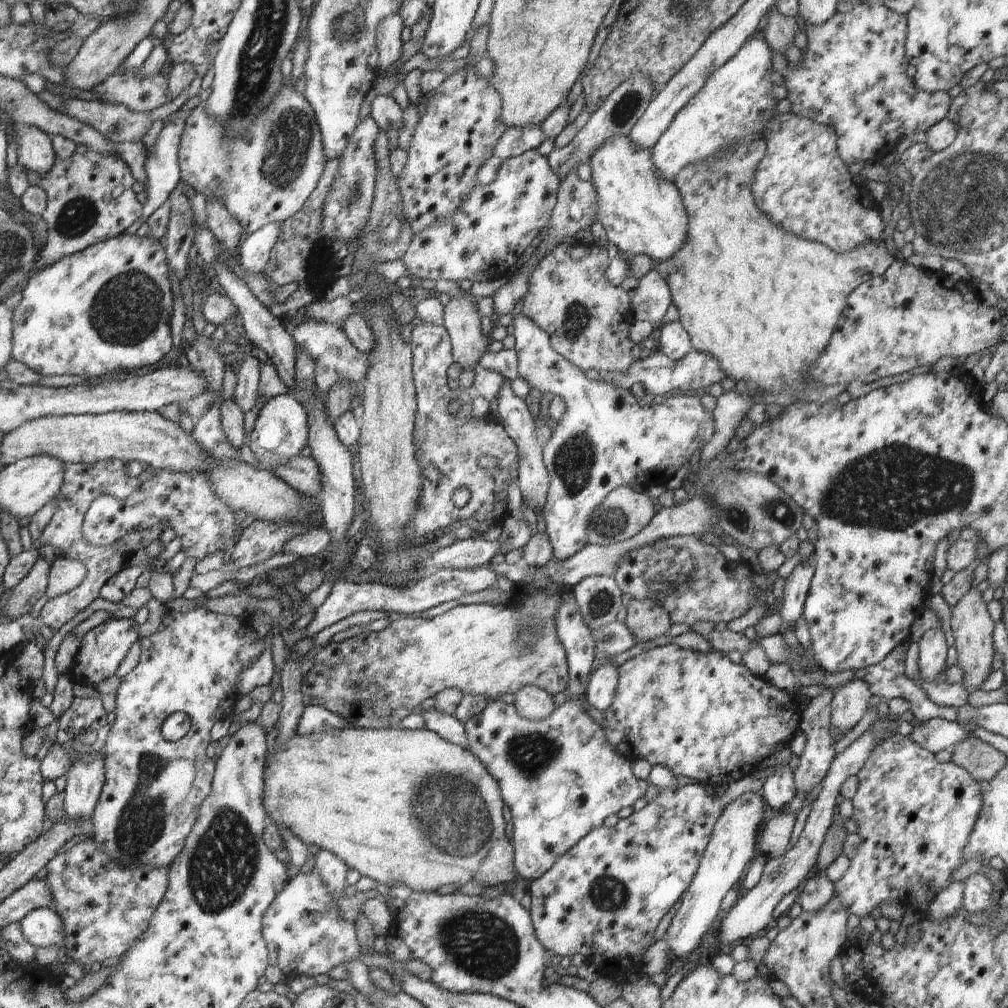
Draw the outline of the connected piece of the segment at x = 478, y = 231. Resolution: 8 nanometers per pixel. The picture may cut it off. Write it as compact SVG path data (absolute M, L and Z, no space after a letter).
M529 150L520 156L507 158L503 160L496 179L486 186L476 185L470 196L449 219L441 225L431 225L415 234L401 259L406 268L422 280L470 280L474 283L502 276L509 277L512 267L524 256L526 248L530 247L532 240L548 224L557 203L559 184L560 180L550 168L547 158L537 150Z

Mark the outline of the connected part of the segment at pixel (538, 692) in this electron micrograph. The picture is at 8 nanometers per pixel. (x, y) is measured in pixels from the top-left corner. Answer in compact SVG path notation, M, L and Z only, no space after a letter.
M532 685L523 686L514 694L517 713L531 721L544 720L557 707L549 692Z

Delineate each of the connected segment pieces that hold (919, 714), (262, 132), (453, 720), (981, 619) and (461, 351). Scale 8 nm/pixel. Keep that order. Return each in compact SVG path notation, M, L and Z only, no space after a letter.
M911 640L902 641L902 644L898 644L897 647L894 647L894 650L890 652L884 660L881 660L878 664L866 666L862 673L856 673L856 677L866 681L874 690L875 694L882 700L886 699L889 701L892 698L904 698L904 700L910 702L910 711L913 716L916 717L916 720L920 720L921 723L929 721L930 719L944 719L950 722L957 721L959 710L956 707L937 705L928 698L928 695L918 683L906 677L906 673L904 672L905 656L910 643Z
M283 76L283 83L271 103L253 123L249 124L245 138L227 139L223 124L206 110L206 101L199 102L185 120L177 159L182 182L187 182L208 199L216 199L240 223L242 238L256 232L268 223L283 223L298 212L324 172L325 152L322 135L312 105L294 89L290 76Z
M434 707L426 711L420 710L418 713L424 716L426 729L435 732L456 746L467 748L468 739L465 726L454 715L445 715Z
M970 588L964 596L951 608L951 629L955 640L955 648L958 654L958 664L963 668L963 682L969 694L974 689L981 687L984 679L991 673L990 668L993 661L994 643L992 631L994 620L990 617L987 605L982 599L982 593L977 588Z
M453 296L443 307L442 325L448 331L453 357L462 371L475 370L488 351L490 337L482 336L480 318L477 303L468 297Z

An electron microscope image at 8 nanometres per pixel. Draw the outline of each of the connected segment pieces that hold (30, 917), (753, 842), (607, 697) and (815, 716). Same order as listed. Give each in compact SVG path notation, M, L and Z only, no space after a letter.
M46 907L31 910L18 924L23 937L36 949L56 945L62 952L65 928L62 918L56 914L56 911Z
M753 791L743 793L723 807L692 882L681 895L680 908L667 928L665 939L671 948L672 959L681 959L690 954L712 927L712 922L719 917L722 898L728 890L738 886L748 867L758 856L757 838L768 814L765 800L759 792Z
M610 657L606 659L606 664L600 666L592 674L590 681L586 684L584 694L586 700L600 712L604 712L609 707L618 682L618 667L610 664Z
M825 688L818 697L811 699L810 705L806 710L801 711L799 728L804 733L804 736L806 736L806 745L803 753L799 757L800 764L794 769L794 775L797 792L803 792L805 795L826 776L826 773L829 771L830 765L836 756L834 751L835 740L829 733L832 699L832 691L830 688Z

